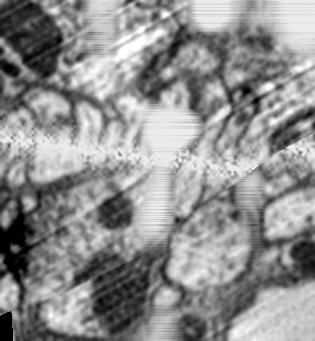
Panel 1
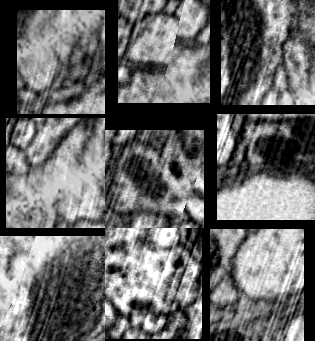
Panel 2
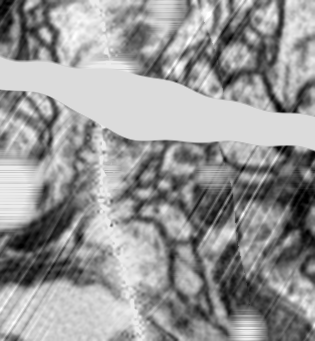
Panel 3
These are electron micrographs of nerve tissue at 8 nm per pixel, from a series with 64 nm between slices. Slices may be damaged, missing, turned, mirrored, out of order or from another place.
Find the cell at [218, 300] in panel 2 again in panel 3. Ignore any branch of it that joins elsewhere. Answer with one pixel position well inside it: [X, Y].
[186, 281]

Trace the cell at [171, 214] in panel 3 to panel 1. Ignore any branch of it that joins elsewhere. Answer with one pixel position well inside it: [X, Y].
[188, 186]

